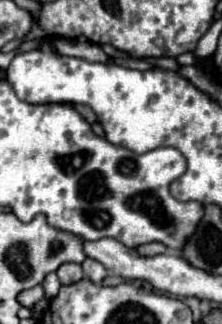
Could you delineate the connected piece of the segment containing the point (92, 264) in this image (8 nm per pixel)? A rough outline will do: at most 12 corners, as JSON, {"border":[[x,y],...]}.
{"border":[[86,258],[82,262],[84,276],[94,284],[106,278],[106,268]]}

